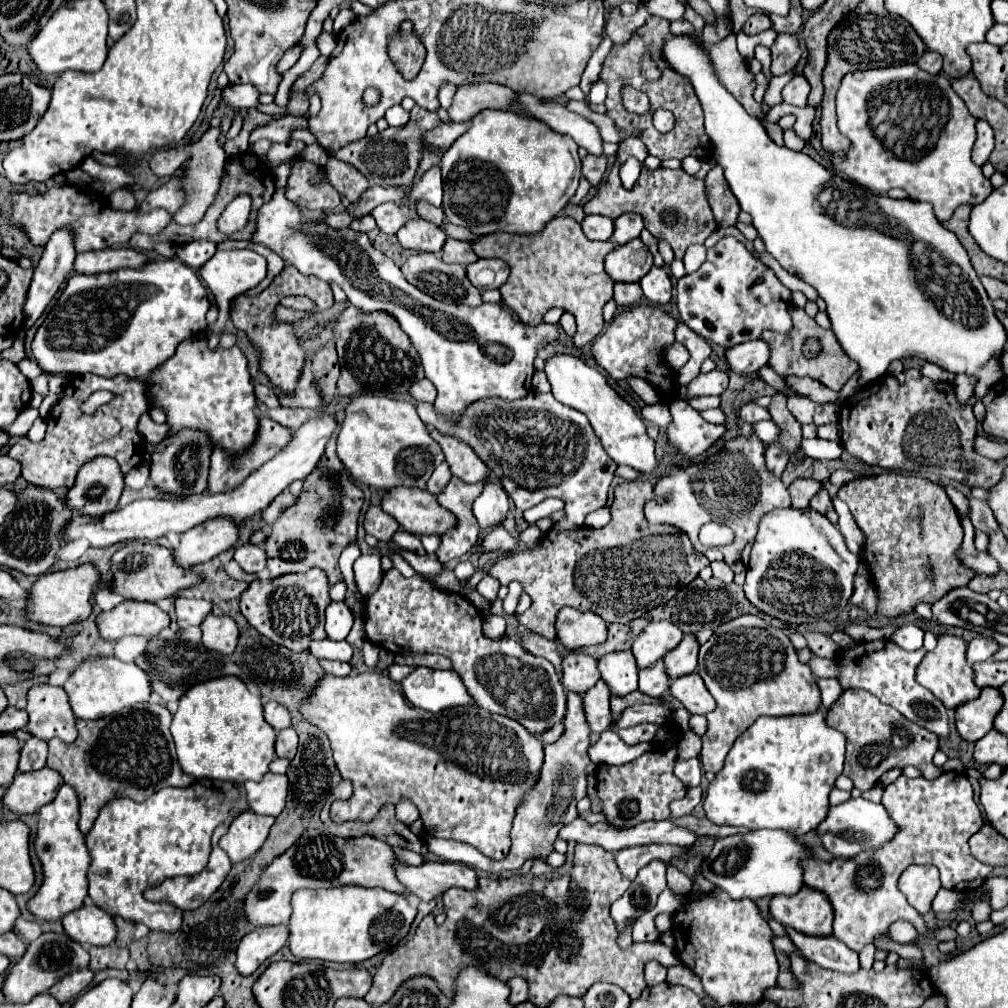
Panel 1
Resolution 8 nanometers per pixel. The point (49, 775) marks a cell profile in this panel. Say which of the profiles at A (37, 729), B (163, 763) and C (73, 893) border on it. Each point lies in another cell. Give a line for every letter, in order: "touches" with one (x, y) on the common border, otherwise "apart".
A: apart
B: touches (56, 771)
C: touches (52, 799)

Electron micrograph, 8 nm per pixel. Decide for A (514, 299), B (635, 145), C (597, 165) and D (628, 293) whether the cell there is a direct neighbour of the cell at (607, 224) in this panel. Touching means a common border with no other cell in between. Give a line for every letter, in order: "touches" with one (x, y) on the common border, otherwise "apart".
A: touches (591, 239)
B: touches (601, 215)
C: apart
D: apart

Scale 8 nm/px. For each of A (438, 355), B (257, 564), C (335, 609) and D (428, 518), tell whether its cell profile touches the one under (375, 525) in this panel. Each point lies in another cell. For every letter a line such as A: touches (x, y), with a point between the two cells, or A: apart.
A: apart
B: apart
C: apart
D: touches (391, 516)

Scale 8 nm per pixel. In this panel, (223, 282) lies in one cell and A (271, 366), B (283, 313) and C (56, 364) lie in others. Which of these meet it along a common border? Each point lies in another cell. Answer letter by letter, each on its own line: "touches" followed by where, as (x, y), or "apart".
A: touches (230, 305)
B: apart
C: touches (201, 280)

